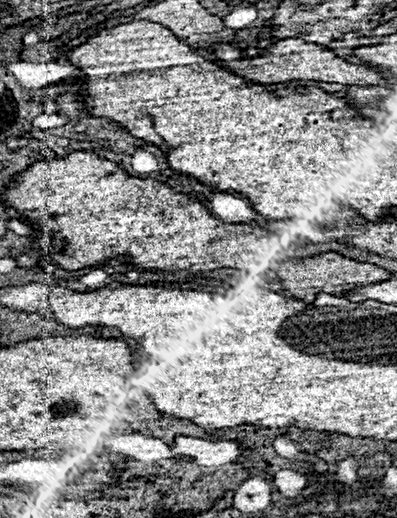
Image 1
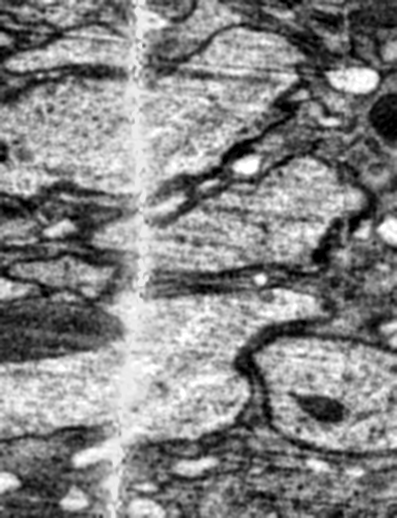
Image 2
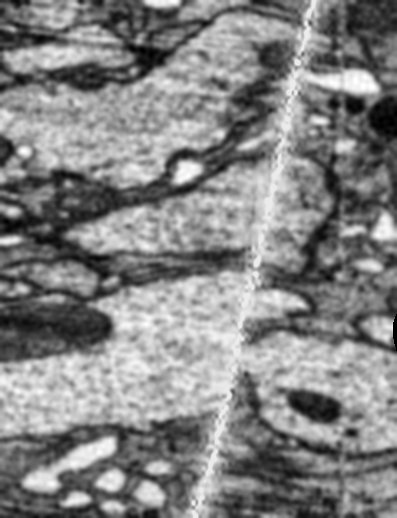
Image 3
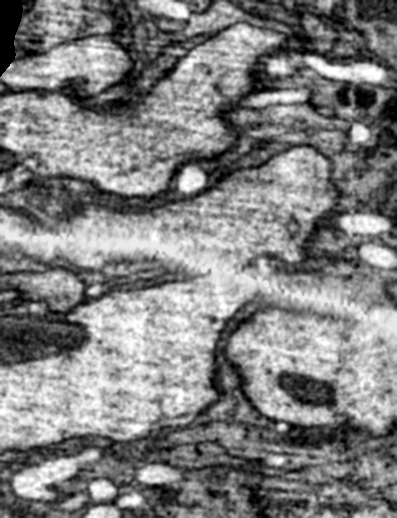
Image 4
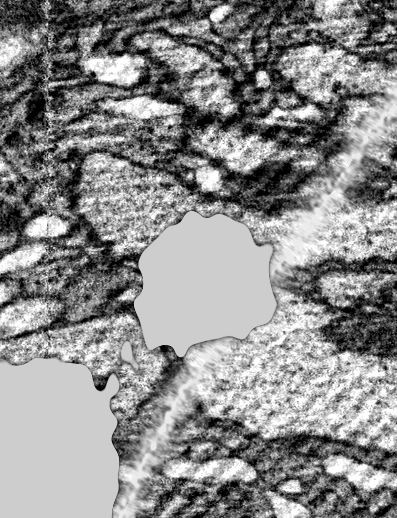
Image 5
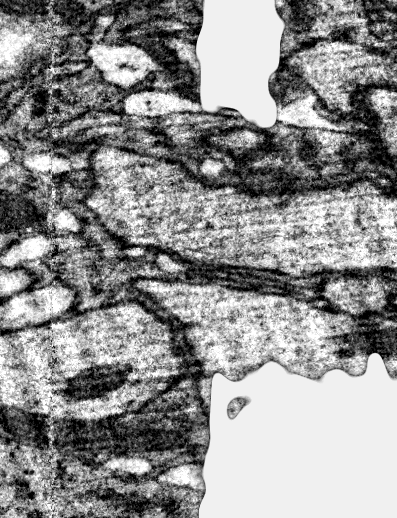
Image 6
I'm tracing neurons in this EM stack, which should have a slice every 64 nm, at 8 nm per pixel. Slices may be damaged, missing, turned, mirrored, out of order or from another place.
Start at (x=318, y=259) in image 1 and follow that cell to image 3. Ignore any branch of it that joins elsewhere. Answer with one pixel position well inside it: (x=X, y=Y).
(x=67, y=276)

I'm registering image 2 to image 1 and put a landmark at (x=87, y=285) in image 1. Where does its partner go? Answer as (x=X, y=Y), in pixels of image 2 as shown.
(x=303, y=290)

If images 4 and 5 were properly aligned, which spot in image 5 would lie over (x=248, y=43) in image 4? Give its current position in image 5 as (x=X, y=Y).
(x=151, y=47)

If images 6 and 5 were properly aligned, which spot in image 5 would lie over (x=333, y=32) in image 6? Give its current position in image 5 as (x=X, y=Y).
(x=329, y=38)

